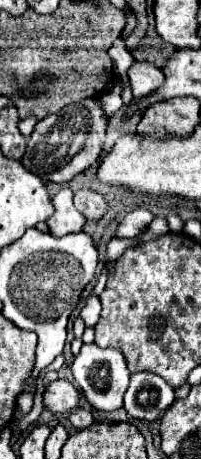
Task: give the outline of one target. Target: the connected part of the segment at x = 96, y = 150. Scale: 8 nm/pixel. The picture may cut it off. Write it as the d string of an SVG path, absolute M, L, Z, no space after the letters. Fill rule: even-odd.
M95 99L67 105L63 111L59 111L59 115L49 115L37 123L33 135L27 141L27 151L21 157L21 165L43 181L71 181L77 173L83 173L87 167L91 167L101 155L105 129L107 117Z

